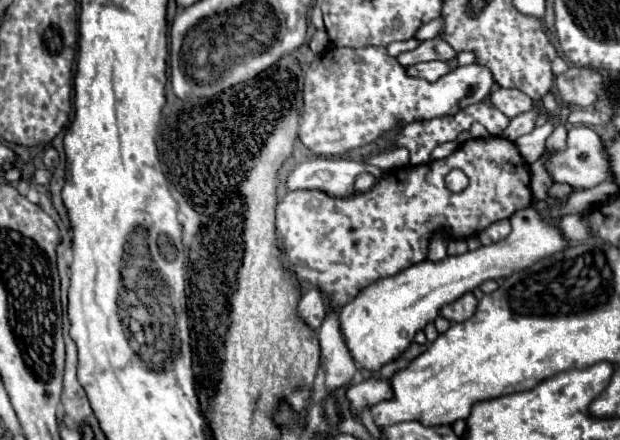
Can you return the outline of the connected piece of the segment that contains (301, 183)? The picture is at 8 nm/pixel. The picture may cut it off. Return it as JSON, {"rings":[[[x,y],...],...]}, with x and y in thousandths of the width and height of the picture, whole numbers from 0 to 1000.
{"rings":[[[505,355],[485,373],[479,373],[466,405],[463,427],[466,432],[518,432],[537,450],[563,450],[573,441],[569,414],[579,395],[595,391],[608,409],[621,395],[611,377],[598,377],[576,364],[560,359],[518,359]]]}

